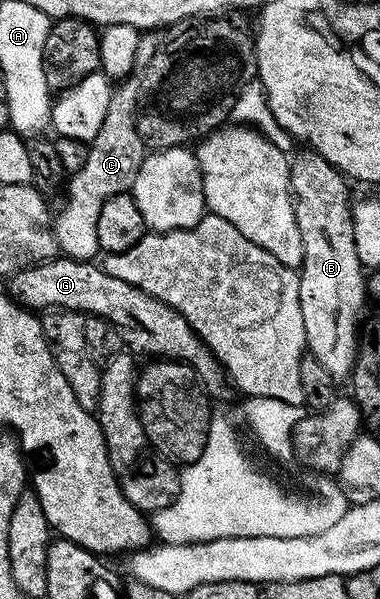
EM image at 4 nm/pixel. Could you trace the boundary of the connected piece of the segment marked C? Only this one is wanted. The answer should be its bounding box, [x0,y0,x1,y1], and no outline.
[53,77,147,262]

